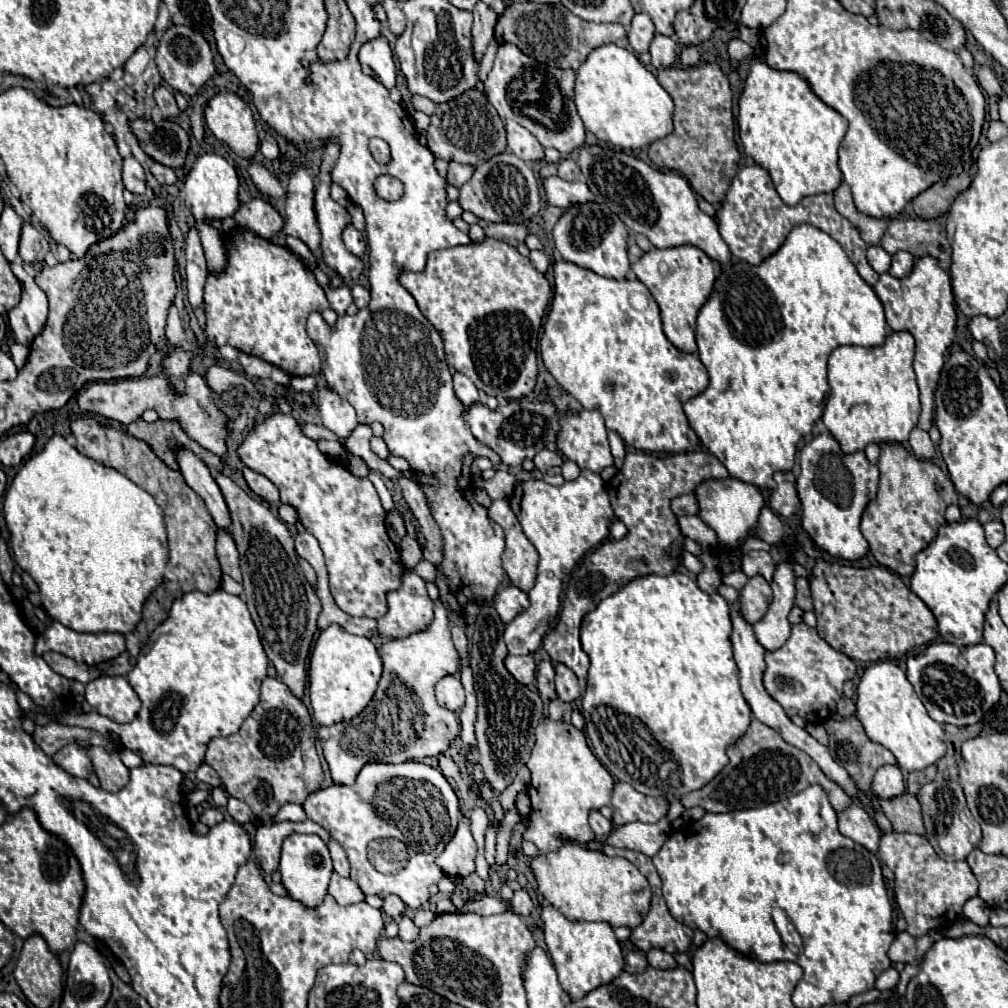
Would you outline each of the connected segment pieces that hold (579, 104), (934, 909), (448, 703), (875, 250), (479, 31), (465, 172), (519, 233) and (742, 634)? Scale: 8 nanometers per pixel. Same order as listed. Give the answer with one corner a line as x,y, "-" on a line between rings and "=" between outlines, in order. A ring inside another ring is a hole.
616,44
592,50
586,62
578,68
574,102
584,128
598,140
618,146
624,152
644,150
674,130
674,102
670,94
658,84
656,76
644,68
632,50
=
884,834
878,848
880,860
894,872
894,896
896,904
908,922
906,932
920,938
936,928
946,928
962,918
966,900
978,896
978,880
966,860
946,862
942,860
924,836
916,834
=
444,676
436,684
436,700
440,706
458,712
464,706
464,688
456,676
=
868,246
868,262
878,274
888,272
890,260
892,260
890,254
886,254
886,250
882,250
882,246
=
478,2
474,6
474,24
472,24
472,54
476,62
482,60
488,42
494,36
494,24
496,24
496,12
488,8
484,2
=
450,162
450,168
448,168
448,184
460,188
462,184
466,184
472,178
472,174
474,174
474,166
=
488,224
486,236
506,242
510,246
518,246
526,238
526,226
524,224
=
738,608
732,610
732,626
734,626
734,630
732,630
734,660
736,660
736,666
738,666
738,670
740,670
740,686
742,686
742,694
744,694
744,698
746,698
746,702
748,702
752,714
754,714
762,724
766,724
766,726
770,726
772,730
776,730
788,744
792,744
792,746
800,748
802,752
806,752
806,754
808,754
808,756
822,768
822,772
824,772
830,780
838,782
838,786
842,786
842,790
846,790
852,798
860,798
864,804
870,806
868,796
862,794
862,792
854,786
854,780
846,774
846,770
842,770
842,766
838,766
838,764
832,760
828,748
822,746
818,740
810,738
810,734
808,734
804,728
796,726
796,724
784,714
782,706
780,706
780,704
766,692
766,688
764,688
764,684
762,684
762,674
764,674
764,668
766,668
766,664
764,664
764,650
762,650
762,646
758,646
758,642
756,642
756,638
754,638
754,632
752,632
752,626
742,618
742,614
740,614

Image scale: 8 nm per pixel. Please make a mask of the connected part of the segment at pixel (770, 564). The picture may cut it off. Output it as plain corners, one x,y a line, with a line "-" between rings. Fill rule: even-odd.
754,550
754,552
748,552
744,554
742,558
742,572
752,578
756,574
764,576
768,582
772,582
772,574
774,574
774,568
776,568
776,562
772,560
772,556
764,550

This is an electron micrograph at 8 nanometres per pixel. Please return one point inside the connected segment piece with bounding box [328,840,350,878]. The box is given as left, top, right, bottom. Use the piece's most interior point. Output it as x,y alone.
338,855

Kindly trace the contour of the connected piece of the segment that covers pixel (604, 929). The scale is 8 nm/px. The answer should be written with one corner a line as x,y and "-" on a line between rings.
554,906
542,908
542,930
548,944
550,958
556,966
560,984
572,1000
582,1000
588,992
612,982
624,970
624,956
614,930
606,922
570,922

